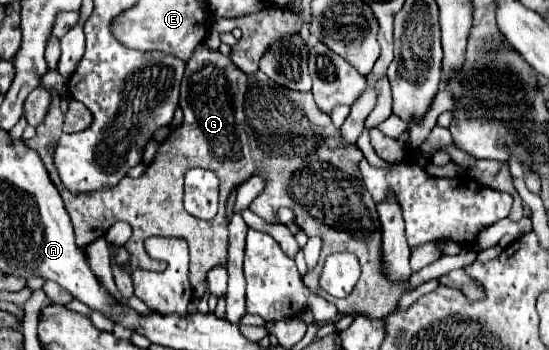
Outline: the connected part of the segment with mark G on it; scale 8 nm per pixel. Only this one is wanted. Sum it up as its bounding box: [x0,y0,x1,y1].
[25,45,407,317]

